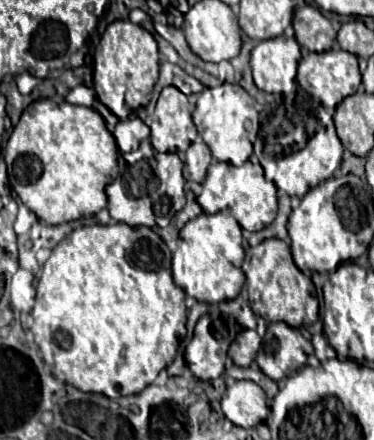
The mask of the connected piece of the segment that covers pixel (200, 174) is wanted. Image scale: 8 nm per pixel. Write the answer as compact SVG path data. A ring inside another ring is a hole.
M198 138L192 142L192 146L186 150L186 160L184 160L184 178L202 182L206 178L206 170L212 162L212 154L208 146Z

